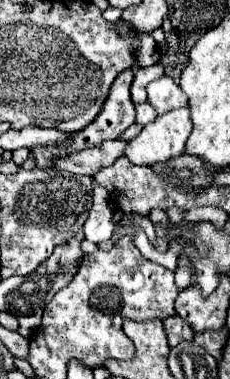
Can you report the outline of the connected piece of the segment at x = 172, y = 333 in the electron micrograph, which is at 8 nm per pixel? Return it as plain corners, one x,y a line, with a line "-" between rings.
173,315
173,317
165,319
163,325
165,325
165,331
169,335
169,345
171,347
175,347
181,339
193,339
195,337
193,327
187,321
183,321
179,315

